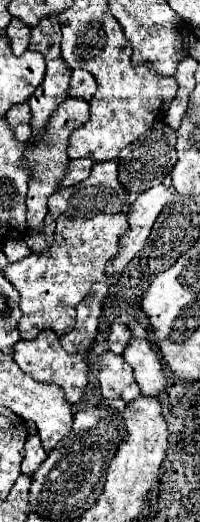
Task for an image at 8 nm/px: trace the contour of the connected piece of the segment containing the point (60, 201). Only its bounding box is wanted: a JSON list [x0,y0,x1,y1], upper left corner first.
[27,160,127,252]

